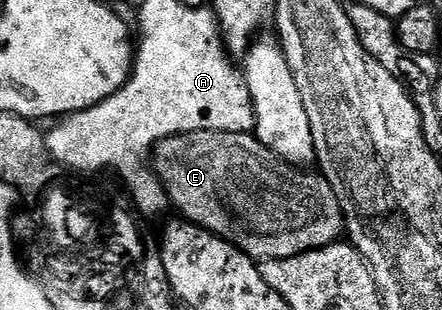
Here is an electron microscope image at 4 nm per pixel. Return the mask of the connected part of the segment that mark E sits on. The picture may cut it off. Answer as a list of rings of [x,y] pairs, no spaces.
[[[194,131],[188,135],[174,135],[168,139],[162,139],[160,143],[155,144],[153,156],[155,155],[155,164],[153,170],[163,183],[163,188],[167,190],[167,197],[170,204],[180,211],[182,218],[186,222],[211,232],[212,235],[221,237],[226,243],[232,243],[238,251],[243,251],[250,255],[256,261],[264,259],[288,259],[294,255],[300,255],[306,251],[316,251],[322,247],[328,247],[331,243],[338,243],[345,235],[345,220],[343,210],[337,201],[337,193],[329,185],[329,181],[324,179],[322,174],[314,173],[307,169],[292,167],[281,157],[275,156],[265,147],[254,134],[251,133],[229,133],[228,131]]]

